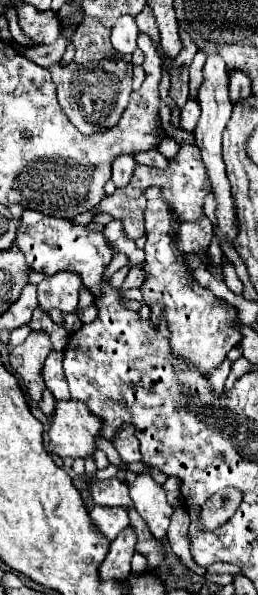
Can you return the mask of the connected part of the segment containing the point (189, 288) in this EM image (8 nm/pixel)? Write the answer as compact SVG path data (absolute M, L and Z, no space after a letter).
M149 188L147 210L145 210L145 282L141 286L141 294L145 304L151 308L151 324L157 326L161 318L165 318L169 328L169 344L173 356L193 364L203 376L215 370L227 357L227 352L241 342L241 334L235 328L237 314L231 308L217 304L215 296L199 286L195 280L187 276L187 266L181 262L181 252L175 248L173 238L179 226L179 220L163 200L159 188Z

